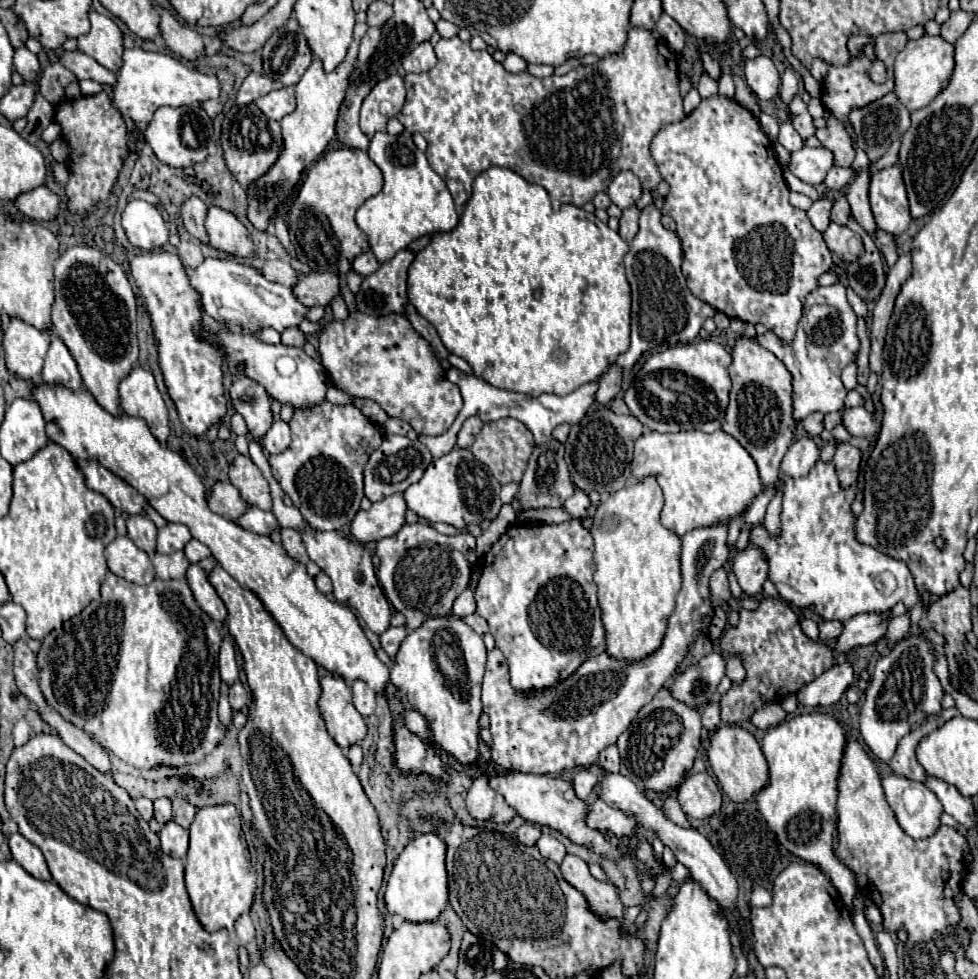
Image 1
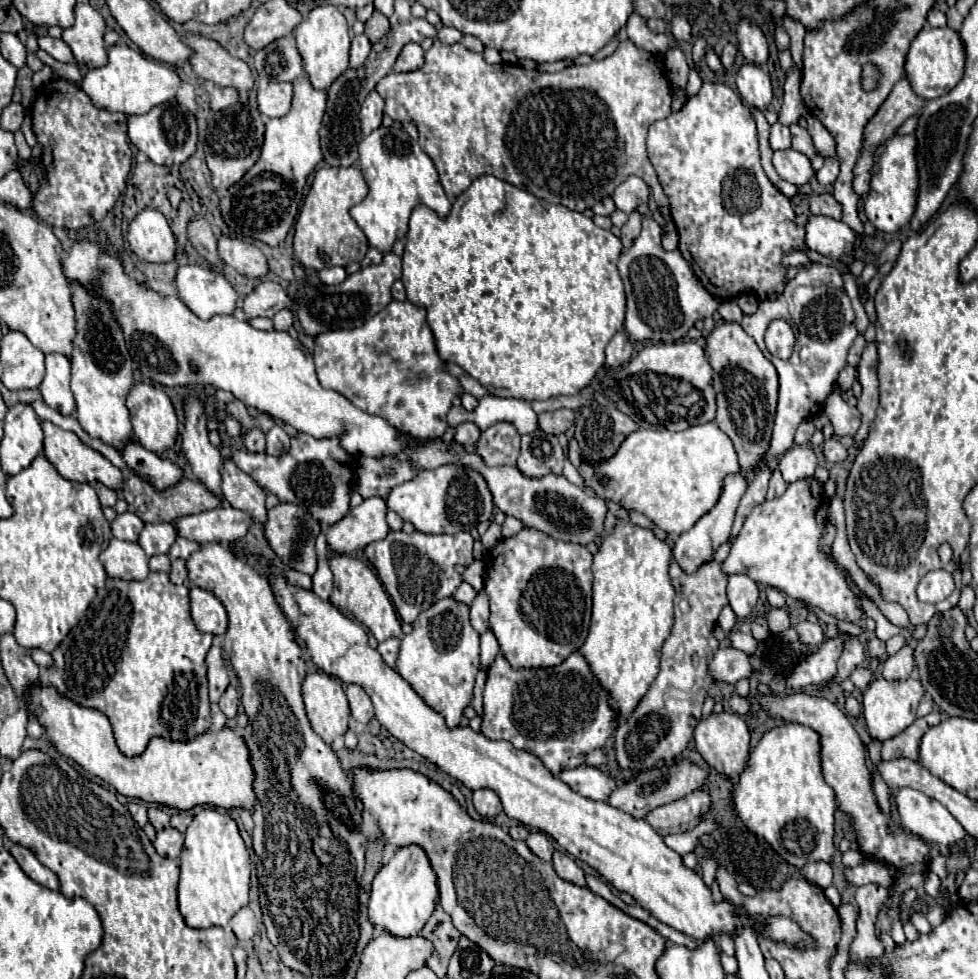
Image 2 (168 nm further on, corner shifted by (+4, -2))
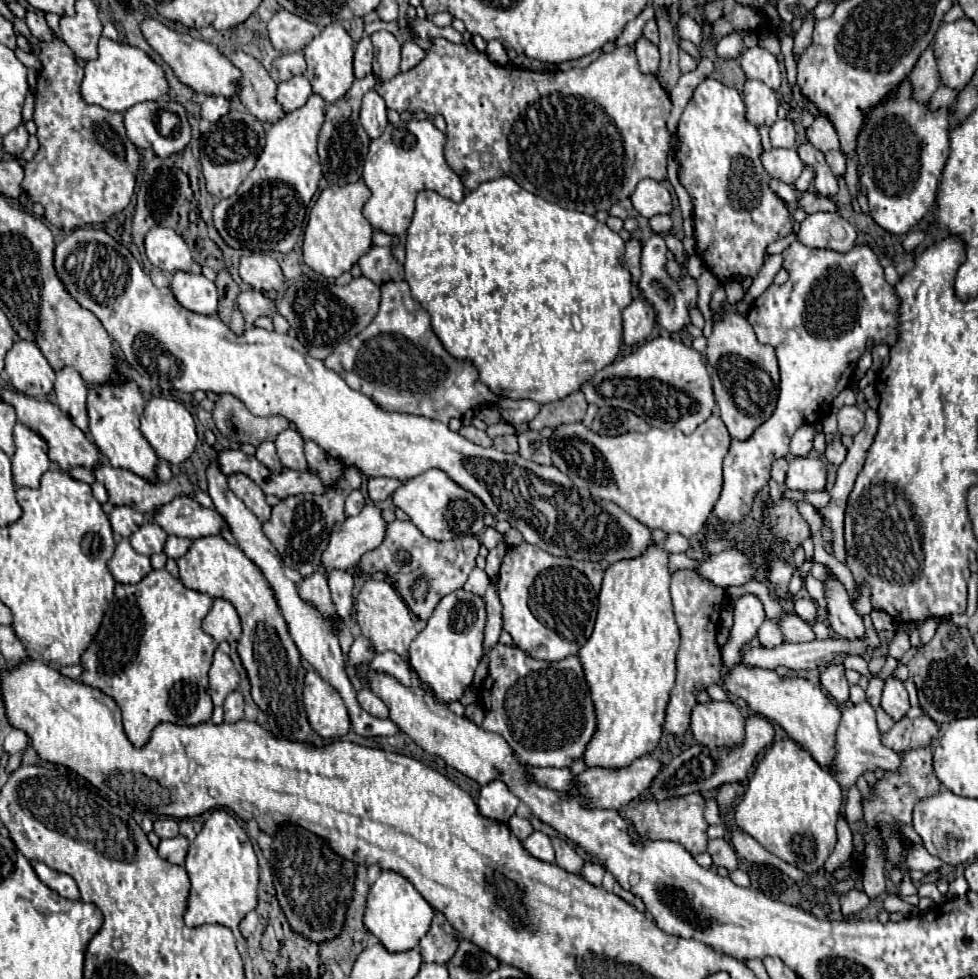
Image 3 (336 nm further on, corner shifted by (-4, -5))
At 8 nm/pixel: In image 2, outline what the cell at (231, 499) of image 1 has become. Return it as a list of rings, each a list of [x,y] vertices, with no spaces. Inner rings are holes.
[[[129,474],[129,476],[125,476],[121,494],[129,506],[129,512],[137,514],[143,522],[173,522],[179,516],[199,514],[205,510],[213,510],[221,504],[221,498],[211,494],[201,482],[193,482],[187,478],[177,482],[177,486],[171,486],[169,490],[157,490],[147,478],[141,478],[137,474]]]

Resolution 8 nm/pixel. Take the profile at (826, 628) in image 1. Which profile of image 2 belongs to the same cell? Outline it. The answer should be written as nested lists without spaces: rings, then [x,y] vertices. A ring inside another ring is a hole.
[[[803,620],[803,622],[797,622],[795,624],[795,630],[799,634],[799,642],[803,644],[809,644],[809,646],[817,646],[823,642],[825,634],[823,634],[823,628],[819,624],[811,624],[809,620]]]

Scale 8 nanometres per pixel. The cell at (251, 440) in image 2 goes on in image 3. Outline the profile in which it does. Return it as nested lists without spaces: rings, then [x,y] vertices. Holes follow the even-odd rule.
[[[263,441],[263,443],[257,447],[255,457],[257,457],[265,467],[269,467],[269,469],[273,469],[273,471],[281,471],[281,469],[283,469],[283,465],[281,465],[281,461],[279,461],[279,457],[277,457],[275,443],[273,443],[273,441]]]

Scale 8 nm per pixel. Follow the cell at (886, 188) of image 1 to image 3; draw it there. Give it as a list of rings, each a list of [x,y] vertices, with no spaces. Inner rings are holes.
[[[905,81],[897,97],[869,111],[857,139],[857,157],[863,167],[861,183],[867,187],[869,211],[879,227],[889,233],[909,233],[937,203],[937,189],[943,167],[949,159],[951,111],[927,111],[927,105],[911,99],[911,85]]]

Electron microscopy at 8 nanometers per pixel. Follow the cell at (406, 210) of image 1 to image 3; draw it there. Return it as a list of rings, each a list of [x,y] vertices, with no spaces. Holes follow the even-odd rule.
[[[409,121],[409,123],[389,123],[379,139],[371,141],[367,163],[363,167],[363,181],[371,189],[371,197],[363,207],[365,219],[373,229],[387,235],[399,237],[407,233],[411,225],[411,215],[415,209],[415,197],[419,191],[435,191],[445,199],[455,203],[463,201],[465,187],[461,179],[449,169],[443,157],[445,135],[433,127],[431,121]]]

